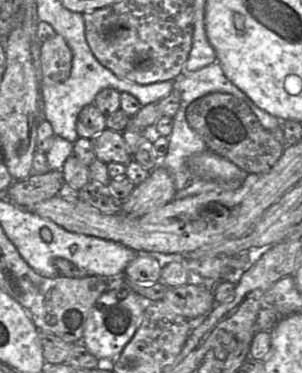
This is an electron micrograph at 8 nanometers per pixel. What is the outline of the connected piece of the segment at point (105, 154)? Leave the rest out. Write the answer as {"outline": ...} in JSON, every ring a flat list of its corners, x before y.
{"outline":[[106,128,91,138,96,159,108,164,110,162,128,165,132,155,120,132]]}

